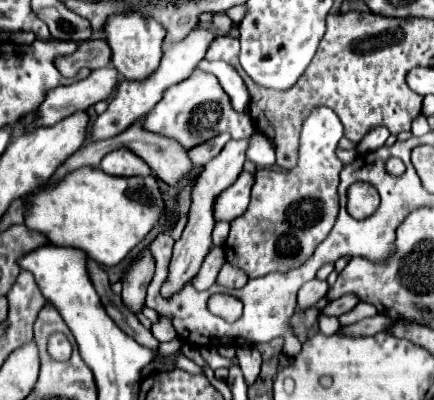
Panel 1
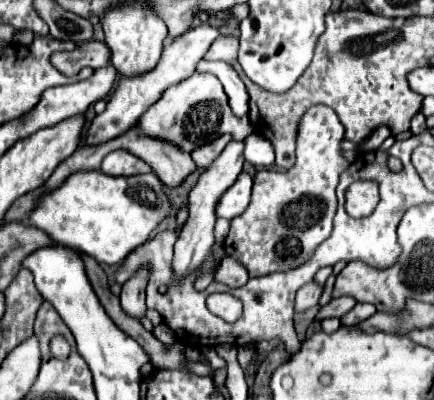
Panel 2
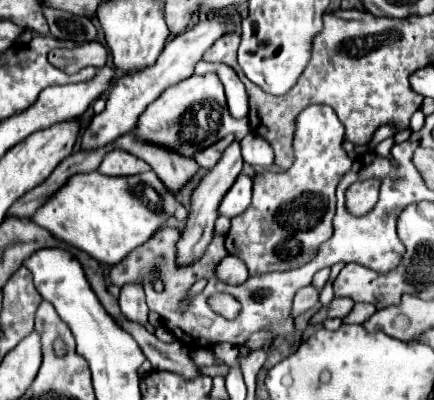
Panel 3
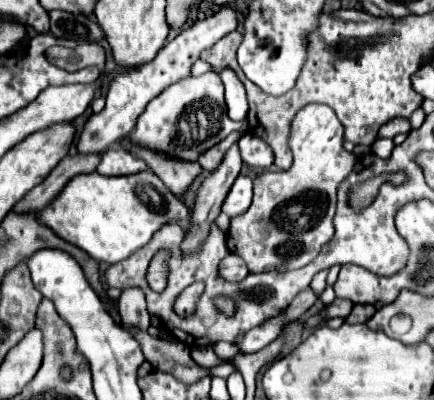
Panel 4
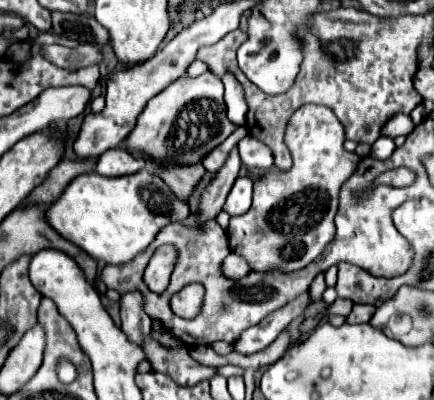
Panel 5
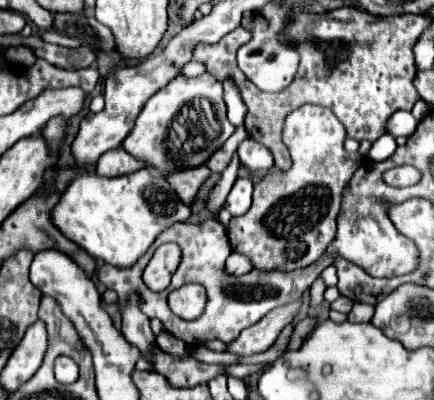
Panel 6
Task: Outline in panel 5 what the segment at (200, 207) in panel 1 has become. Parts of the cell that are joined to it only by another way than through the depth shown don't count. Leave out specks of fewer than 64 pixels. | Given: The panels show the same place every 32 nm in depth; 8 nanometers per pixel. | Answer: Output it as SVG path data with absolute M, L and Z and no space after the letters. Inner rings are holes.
M232 150L232 156L228 158L228 164L214 176L214 180L208 184L208 188L202 192L200 198L200 222L216 218L226 202L226 196L234 184L234 180L238 178L238 170L240 170L242 162L238 156L238 150Z

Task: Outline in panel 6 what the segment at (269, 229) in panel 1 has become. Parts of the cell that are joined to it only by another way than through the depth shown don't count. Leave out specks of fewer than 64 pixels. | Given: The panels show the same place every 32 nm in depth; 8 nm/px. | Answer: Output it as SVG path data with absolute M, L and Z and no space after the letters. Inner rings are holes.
M300 106L286 116L282 138L292 156L292 168L286 172L270 172L254 186L252 208L232 218L226 226L230 244L236 252L246 254L254 268L260 270L296 270L314 264L330 246L336 236L336 216L340 214L340 204L344 190L356 168L362 164L360 154L350 154L344 150L346 130L342 122L332 114L332 110L320 106Z

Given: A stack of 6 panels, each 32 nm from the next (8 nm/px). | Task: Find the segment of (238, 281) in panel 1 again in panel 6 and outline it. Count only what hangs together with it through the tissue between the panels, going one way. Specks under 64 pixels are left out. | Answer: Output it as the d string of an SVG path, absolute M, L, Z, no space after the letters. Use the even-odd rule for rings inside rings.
M232 252L232 254L228 256L228 260L226 260L226 268L228 268L228 272L232 272L232 274L244 274L244 272L250 272L254 266L252 266L250 258L246 258L244 254Z

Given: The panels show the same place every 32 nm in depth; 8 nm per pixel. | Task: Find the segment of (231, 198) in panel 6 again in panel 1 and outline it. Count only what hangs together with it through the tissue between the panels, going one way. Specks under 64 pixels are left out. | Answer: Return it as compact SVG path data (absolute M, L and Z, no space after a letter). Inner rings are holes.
M242 172L238 180L226 188L226 192L220 194L220 200L216 202L216 220L234 220L242 216L250 202L250 188L254 184L254 176L250 172Z

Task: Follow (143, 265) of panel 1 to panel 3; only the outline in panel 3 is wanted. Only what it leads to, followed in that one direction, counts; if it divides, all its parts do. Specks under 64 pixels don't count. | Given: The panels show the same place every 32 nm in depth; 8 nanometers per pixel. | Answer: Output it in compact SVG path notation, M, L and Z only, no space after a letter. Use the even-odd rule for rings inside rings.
M126 284L118 298L120 312L126 320L136 322L140 326L148 324L148 306L144 302L144 290L140 284Z

